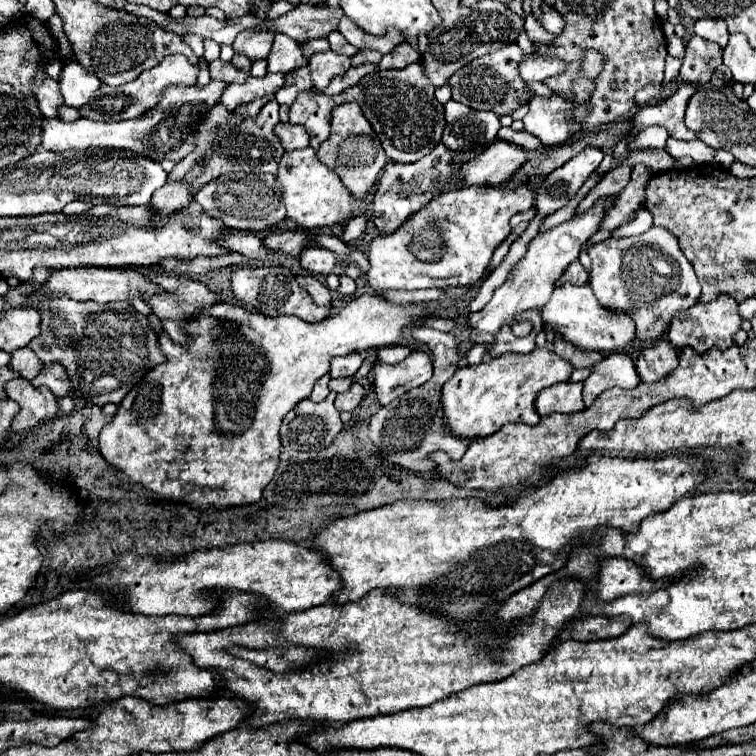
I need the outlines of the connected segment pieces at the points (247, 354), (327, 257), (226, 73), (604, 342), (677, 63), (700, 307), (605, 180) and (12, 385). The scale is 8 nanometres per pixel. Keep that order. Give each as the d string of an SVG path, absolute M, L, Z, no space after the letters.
M381 294L355 296L341 312L315 324L297 316L269 318L253 314L227 302L207 308L197 320L183 324L193 336L193 344L187 348L175 344L165 332L159 336L161 352L167 360L149 370L119 404L113 420L99 434L99 452L109 466L121 470L131 482L141 484L161 500L183 502L199 510L255 504L279 466L281 420L299 400L309 398L315 380L329 372L329 360L351 352L397 346L409 328L429 316L427 302L397 304Z
M309 246L303 248L299 254L299 264L303 270L313 274L331 274L335 266L335 254L331 250L325 250L321 246Z
M223 60L209 62L209 72L211 72L211 78L213 80L221 80L221 82L237 82L237 84L243 84L249 78L249 74L237 70L231 62L223 62Z
M573 284L557 286L553 290L551 300L539 312L545 326L557 330L563 340L583 350L595 350L601 354L611 350L623 350L635 336L635 324L631 322L631 318L627 314L609 312L601 308L589 286L573 286Z
M667 56L665 60L665 74L664 74L664 80L665 84L667 82L671 82L672 80L675 80L679 74L679 69L682 65L682 60L678 58L671 58L671 56Z
M721 294L717 300L713 302L707 302L707 304L701 304L697 302L695 306L691 306L687 310L687 318L685 320L679 320L675 318L673 324L669 326L669 332L667 332L667 338L669 342L675 346L675 348L685 348L685 346L691 346L695 348L697 352L707 352L711 348L719 348L719 350L725 350L727 346L733 346L735 340L735 332L741 330L741 316L737 312L737 302L727 296L727 294Z
M621 164L606 173L600 182L581 201L573 218L581 217L594 203L603 196L618 195L629 183L631 177L631 167Z
M15 378L5 384L5 392L11 400L15 400L21 410L13 418L11 430L13 432L25 432L35 428L37 424L51 420L59 412L59 402L49 388L33 388L29 380Z

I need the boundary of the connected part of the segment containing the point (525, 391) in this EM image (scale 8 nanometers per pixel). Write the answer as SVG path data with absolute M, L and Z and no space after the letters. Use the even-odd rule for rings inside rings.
M545 348L533 350L527 356L505 354L477 366L463 366L453 374L451 380L445 382L441 392L443 428L461 438L477 438L495 434L509 422L535 426L539 422L539 414L533 406L533 400L543 388L565 382L571 372L571 364L565 364L563 358Z

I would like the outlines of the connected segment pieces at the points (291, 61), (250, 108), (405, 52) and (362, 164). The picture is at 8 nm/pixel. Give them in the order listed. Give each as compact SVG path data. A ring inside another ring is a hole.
M275 34L271 52L267 56L267 72L291 72L299 66L307 64L307 58L303 56L299 44L291 40L289 36Z
M263 96L261 100L253 100L251 104L247 104L247 106L241 106L241 108L237 108L237 110L233 110L233 114L237 114L237 116L241 116L241 118L253 118L253 116L257 116L257 112L267 104L271 100L271 96Z
M399 44L399 48L395 48L393 52L385 54L379 62L379 68L405 68L413 62L417 62L421 56L409 46L409 44Z
M347 102L333 108L331 136L317 150L319 160L320 156L323 164L333 168L341 176L341 180L345 182L349 192L355 196L355 200L363 200L367 194L371 194L371 188L375 186L377 176L387 162L383 146L379 138L375 136L371 124L367 124L357 102Z

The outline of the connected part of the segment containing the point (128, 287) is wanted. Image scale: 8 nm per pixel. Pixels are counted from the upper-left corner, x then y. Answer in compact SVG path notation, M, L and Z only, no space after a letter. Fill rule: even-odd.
M65 268L55 270L49 280L43 284L43 288L37 292L41 296L69 296L73 300L95 300L95 302L115 302L115 300L131 300L131 298L151 298L161 294L163 288L153 284L149 278L139 274L137 270L119 270L119 268Z

